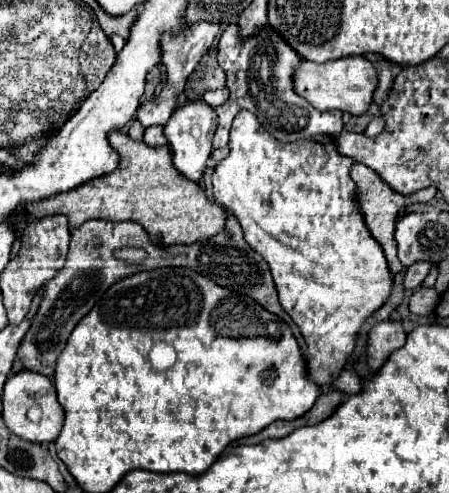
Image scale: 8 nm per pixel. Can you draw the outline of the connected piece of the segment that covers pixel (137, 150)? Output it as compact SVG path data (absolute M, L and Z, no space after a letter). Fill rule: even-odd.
M117 131L109 135L109 139L121 157L113 175L103 175L93 183L85 183L85 187L75 187L69 193L43 199L37 207L27 207L27 213L33 217L63 213L69 217L69 229L75 229L89 219L137 221L147 231L149 241L157 247L203 241L225 229L229 213L209 199L197 183L185 179L175 169L169 145L149 147L143 141L133 141L129 135Z

